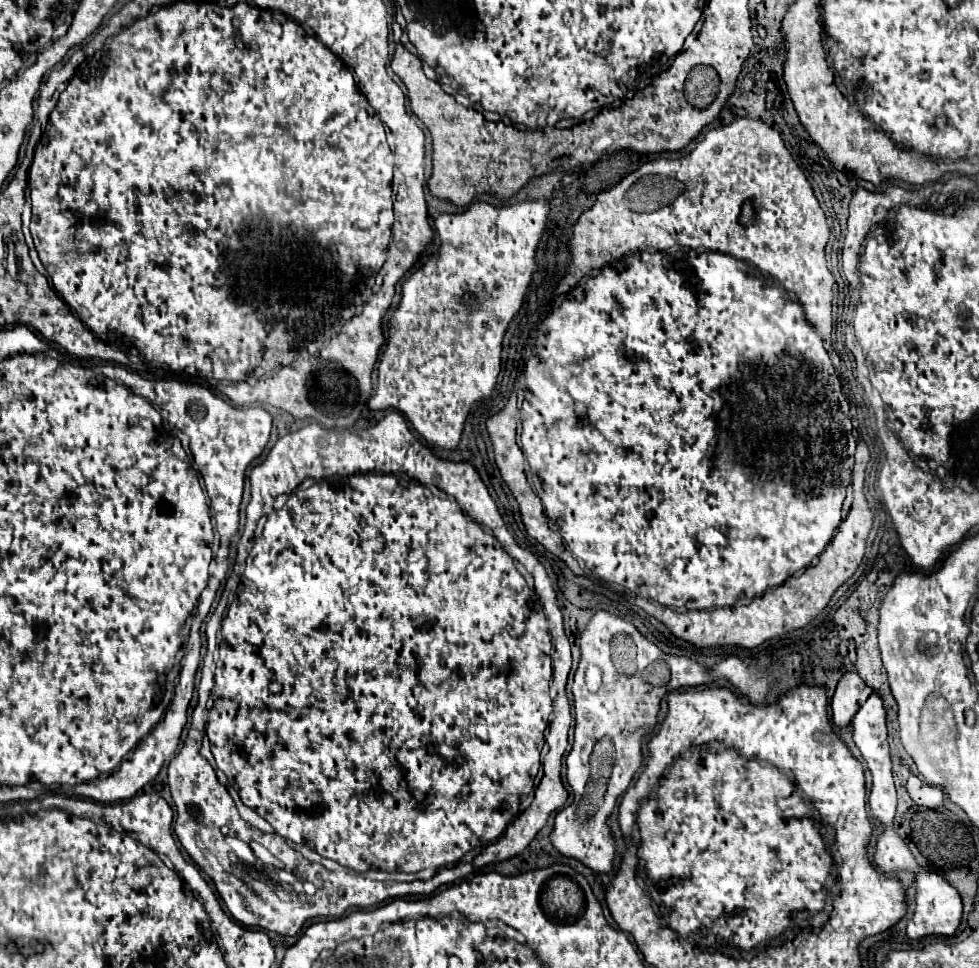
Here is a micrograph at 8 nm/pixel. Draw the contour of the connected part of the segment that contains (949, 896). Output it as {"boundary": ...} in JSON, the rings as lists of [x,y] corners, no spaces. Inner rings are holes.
{"boundary":[[[918,872],[916,880],[916,912],[908,922],[908,938],[924,938],[924,936],[952,936],[962,920],[962,900],[956,888],[952,888],[942,876],[934,872]]]}

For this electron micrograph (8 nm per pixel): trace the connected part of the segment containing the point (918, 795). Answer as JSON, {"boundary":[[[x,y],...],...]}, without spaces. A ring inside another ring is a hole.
{"boundary":[[[910,774],[908,782],[906,782],[906,790],[908,790],[912,802],[918,804],[918,806],[924,806],[924,808],[938,808],[942,804],[942,798],[944,798],[944,794],[942,794],[940,788],[924,784],[914,774]]]}

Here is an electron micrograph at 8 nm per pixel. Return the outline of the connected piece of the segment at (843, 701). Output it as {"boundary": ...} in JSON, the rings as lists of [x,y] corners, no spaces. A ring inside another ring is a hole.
{"boundary":[[[846,672],[832,696],[832,712],[834,712],[834,724],[836,726],[846,726],[858,712],[858,704],[864,702],[870,696],[872,688],[856,674],[856,672]]]}

